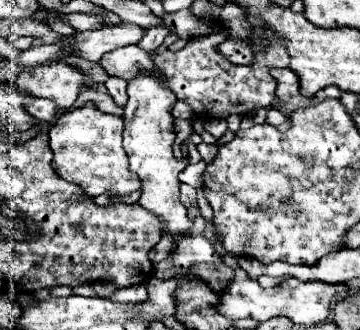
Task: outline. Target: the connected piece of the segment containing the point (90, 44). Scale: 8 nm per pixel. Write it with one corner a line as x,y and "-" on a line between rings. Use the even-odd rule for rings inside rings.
116,24
116,26
104,26
100,30
90,30
90,32
76,32
72,40
76,40
76,46
80,48
80,58
98,62
106,52
128,46
128,44
138,44
144,36
146,28
140,28
136,24

